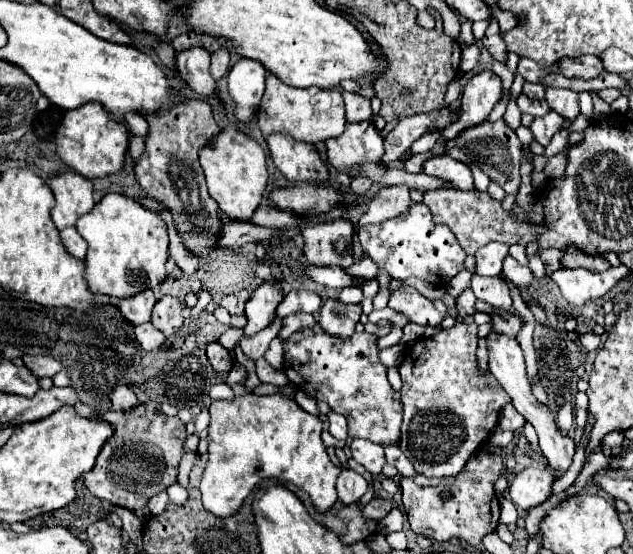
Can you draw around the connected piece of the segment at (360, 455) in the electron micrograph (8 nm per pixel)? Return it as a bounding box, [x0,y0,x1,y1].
[351,439,385,475]

